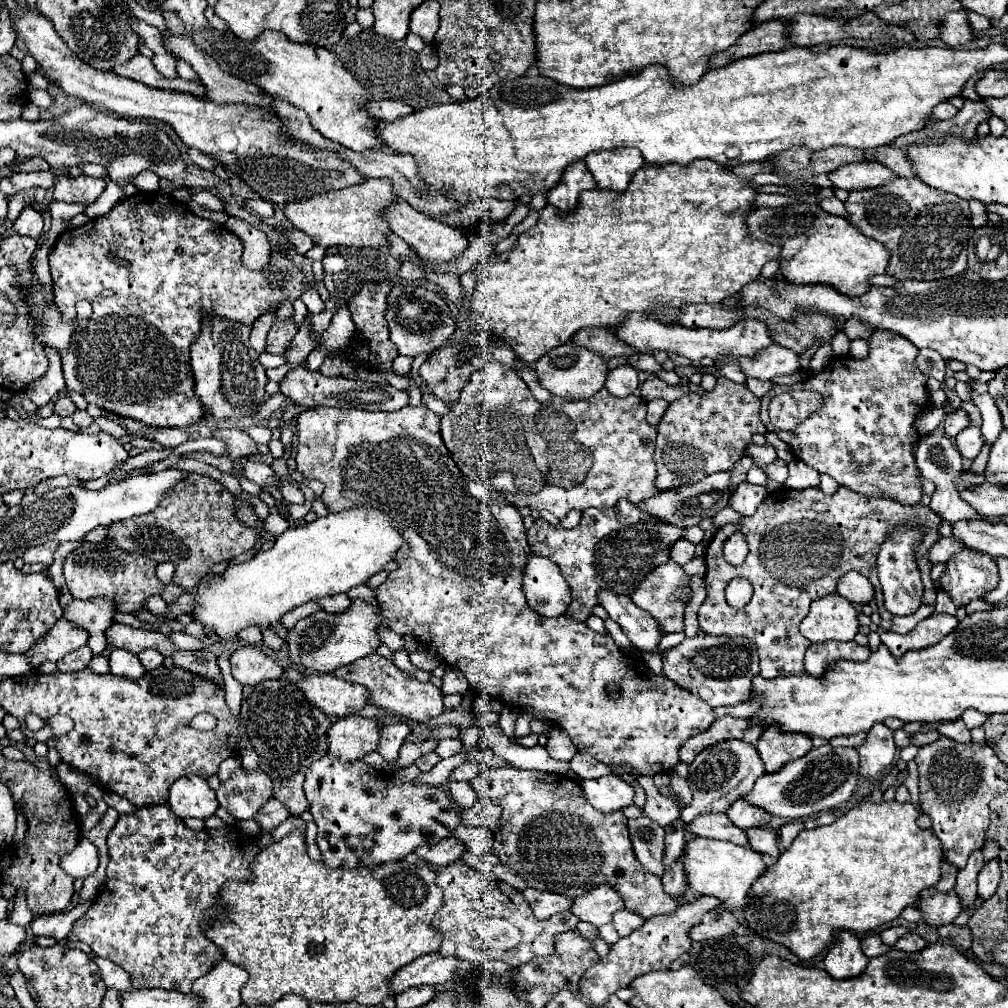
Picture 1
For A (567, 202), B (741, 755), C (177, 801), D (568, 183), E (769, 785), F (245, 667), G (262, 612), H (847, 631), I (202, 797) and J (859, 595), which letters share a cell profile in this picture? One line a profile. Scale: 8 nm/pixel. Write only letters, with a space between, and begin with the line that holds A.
A D
B
C I
E
F
G
H
J

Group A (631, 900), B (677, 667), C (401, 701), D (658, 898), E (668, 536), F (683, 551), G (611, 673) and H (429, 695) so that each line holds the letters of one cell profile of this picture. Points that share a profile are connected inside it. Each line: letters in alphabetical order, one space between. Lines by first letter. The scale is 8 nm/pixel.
A D
B
C H
E
F
G

